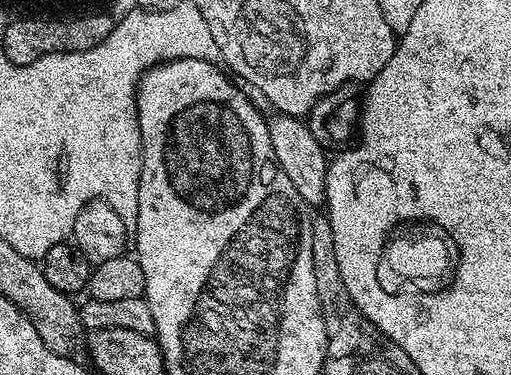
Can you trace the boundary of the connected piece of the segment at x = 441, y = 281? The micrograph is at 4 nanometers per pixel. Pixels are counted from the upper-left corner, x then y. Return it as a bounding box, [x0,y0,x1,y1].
[375,218,463,298]

